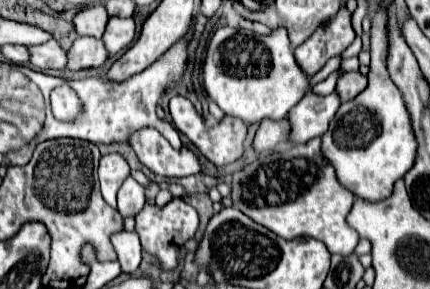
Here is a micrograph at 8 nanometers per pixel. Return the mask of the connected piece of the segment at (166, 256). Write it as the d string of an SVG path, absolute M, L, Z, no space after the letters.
M174 197L168 205L156 207L156 205L146 205L138 215L136 215L136 233L140 235L142 249L152 255L156 265L162 271L172 271L178 267L180 259L180 249L188 239L192 239L198 231L200 219L198 213L192 205L188 205L182 197Z

